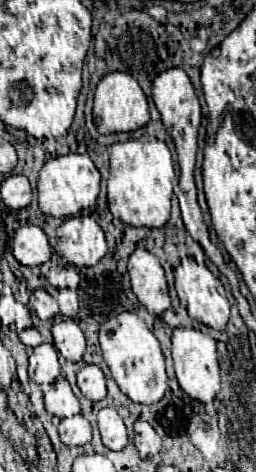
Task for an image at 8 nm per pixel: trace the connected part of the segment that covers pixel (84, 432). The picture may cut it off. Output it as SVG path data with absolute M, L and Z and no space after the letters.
M83 414L63 418L59 424L59 436L67 446L85 446L91 442L91 424L83 418Z

